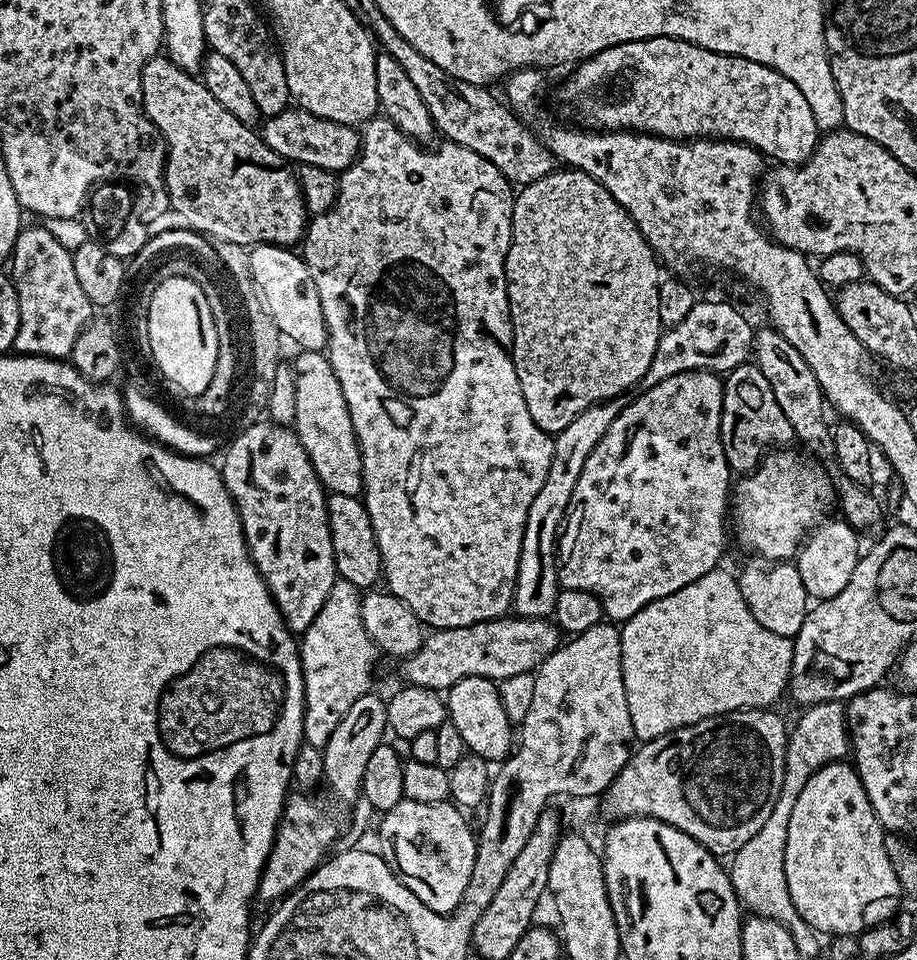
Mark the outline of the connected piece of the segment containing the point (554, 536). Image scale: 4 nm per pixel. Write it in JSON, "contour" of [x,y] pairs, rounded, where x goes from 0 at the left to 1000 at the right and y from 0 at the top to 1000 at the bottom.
{"contour":[[[675,416],[651,419],[641,424],[622,444],[605,451],[602,464],[604,473],[600,477],[600,490],[595,490],[595,502],[591,502],[591,510],[578,523],[578,531],[574,535],[574,548],[569,556],[569,577],[565,581],[565,598],[563,614],[558,620],[557,636],[565,642],[579,646],[591,646],[601,643],[606,635],[606,620],[612,617],[609,602],[609,559],[613,553],[616,538],[619,536],[622,519],[626,515],[626,506],[630,506],[630,498],[635,498],[635,485],[639,485],[639,477],[656,460],[661,448],[665,448],[665,440],[674,435],[678,424]]]}

